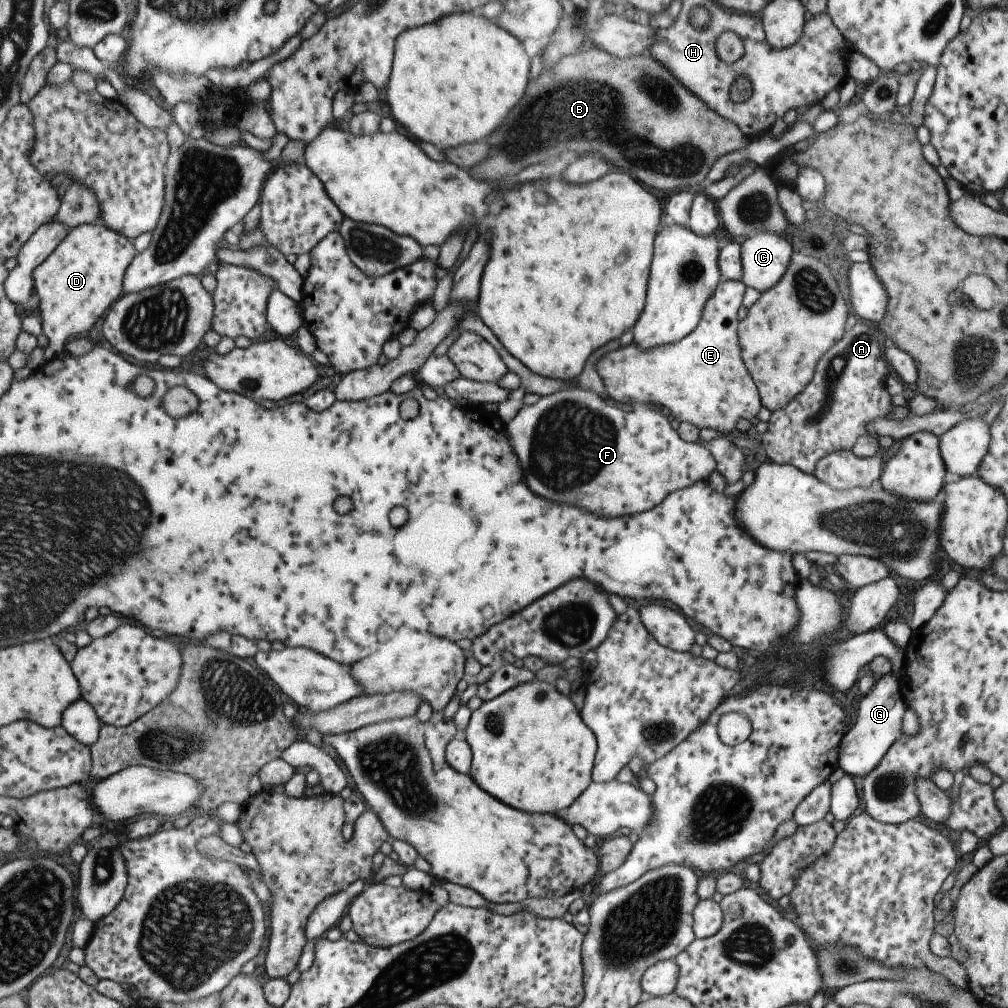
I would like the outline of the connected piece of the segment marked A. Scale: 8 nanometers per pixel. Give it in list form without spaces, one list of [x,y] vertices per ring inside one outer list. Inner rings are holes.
[[[857,321],[851,328],[846,328],[843,336],[815,365],[811,380],[791,400],[779,410],[774,410],[767,422],[767,430],[759,437],[767,458],[771,462],[791,465],[805,474],[812,474],[819,458],[829,452],[850,450],[859,436],[865,434],[865,424],[873,418],[884,418],[891,412],[891,396],[885,389],[889,366],[882,353],[884,336],[877,325],[871,322]]]

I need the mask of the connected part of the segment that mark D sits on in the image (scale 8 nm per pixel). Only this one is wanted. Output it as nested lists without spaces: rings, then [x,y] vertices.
[[[100,222],[73,224],[51,254],[33,268],[33,304],[39,313],[41,333],[55,353],[68,339],[91,330],[101,314],[122,295],[123,274],[136,255],[131,243]]]

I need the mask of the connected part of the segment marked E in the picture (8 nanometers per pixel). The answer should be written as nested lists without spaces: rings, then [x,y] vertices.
[[[721,279],[703,304],[699,324],[677,342],[639,350],[635,342],[609,351],[597,362],[597,374],[605,384],[608,400],[624,407],[650,405],[680,422],[717,432],[731,432],[739,418],[751,420],[762,406],[753,380],[741,360],[737,338],[737,311],[745,285],[741,280]]]

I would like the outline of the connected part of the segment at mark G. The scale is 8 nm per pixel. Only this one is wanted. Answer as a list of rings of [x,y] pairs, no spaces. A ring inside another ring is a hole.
[[[889,670],[889,673],[877,678],[871,690],[861,698],[855,723],[845,731],[838,744],[837,767],[845,775],[857,778],[869,774],[879,764],[889,746],[901,736],[901,718],[906,709],[899,690],[898,676],[891,674]]]

